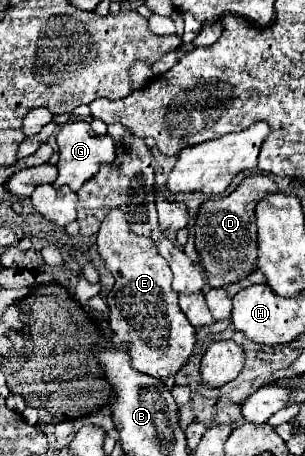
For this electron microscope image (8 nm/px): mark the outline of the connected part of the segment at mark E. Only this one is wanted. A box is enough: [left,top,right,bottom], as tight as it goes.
[98,210,196,380]

